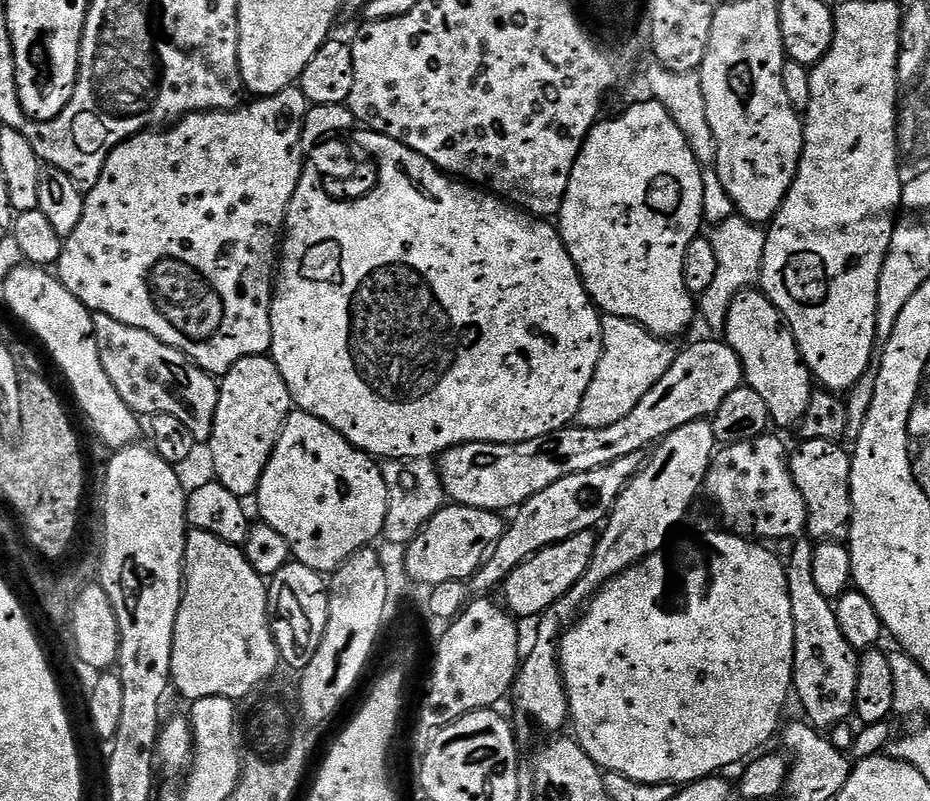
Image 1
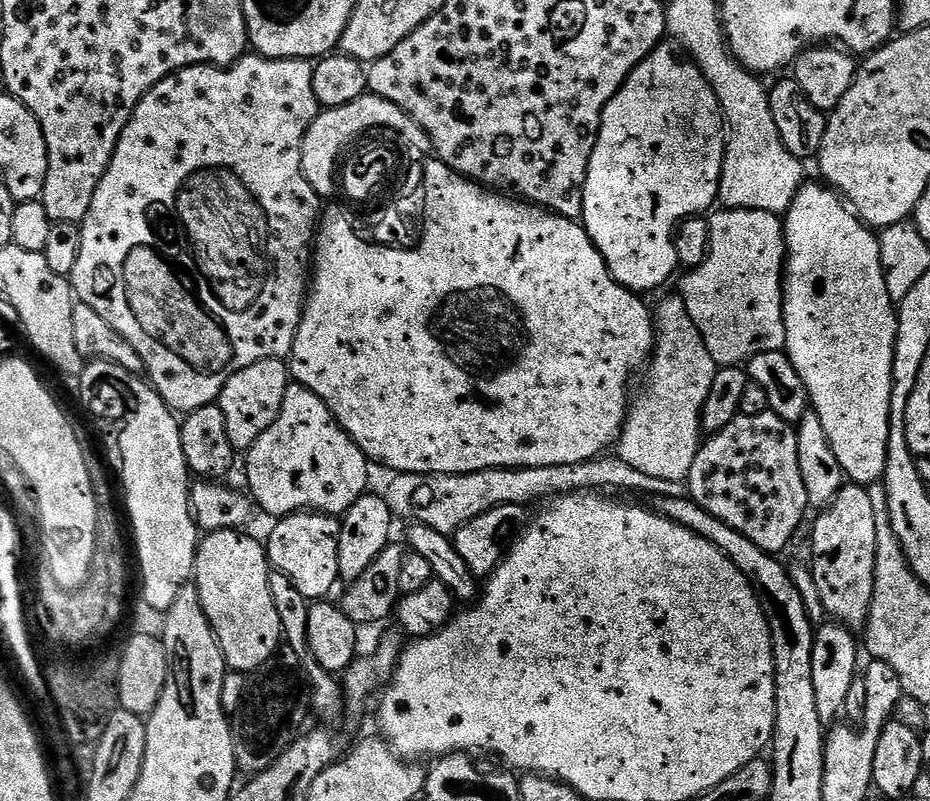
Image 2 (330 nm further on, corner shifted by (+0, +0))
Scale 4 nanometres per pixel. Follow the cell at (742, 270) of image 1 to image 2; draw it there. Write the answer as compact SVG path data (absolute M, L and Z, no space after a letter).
M724 208L719 211L713 211L707 217L710 242L706 258L696 268L685 271L684 277L679 277L678 295L683 298L686 310L716 365L740 366L763 352L784 351L784 221L777 213L766 210Z

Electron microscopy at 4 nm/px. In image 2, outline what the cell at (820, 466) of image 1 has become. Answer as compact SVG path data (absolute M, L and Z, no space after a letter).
M845 483L830 502L830 506L812 520L813 532L810 543L812 562L810 569L814 585L818 588L821 605L835 623L853 630L860 630L868 623L870 602L874 598L874 546L878 546L878 530L874 526L874 506L870 506L870 494L862 484Z

